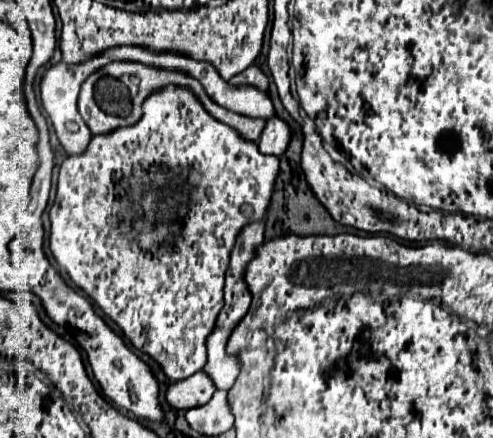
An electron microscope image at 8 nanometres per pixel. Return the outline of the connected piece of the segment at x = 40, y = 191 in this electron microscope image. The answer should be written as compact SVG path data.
M25 82L23 90L25 90L25 98L27 98L27 108L29 108L29 114L31 114L31 118L33 118L35 126L37 126L37 130L39 130L39 144L37 144L37 150L39 150L39 156L41 156L41 166L39 166L39 170L37 170L35 178L31 178L31 182L33 179L33 184L31 184L31 214L43 214L43 210L45 210L45 206L47 206L47 200L49 200L49 190L51 190L51 174L53 174L53 150L51 150L51 144L49 144L49 128L47 128L47 122L45 122L43 114L39 112L39 106L37 106L37 100L35 100L33 82Z

